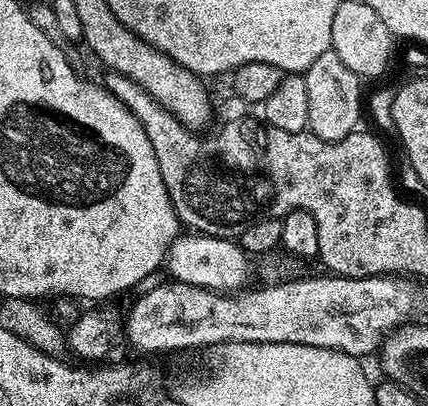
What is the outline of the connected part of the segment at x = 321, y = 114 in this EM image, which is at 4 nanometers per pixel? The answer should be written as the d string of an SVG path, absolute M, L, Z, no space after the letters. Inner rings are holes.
M331 48L310 64L303 74L306 79L309 98L308 130L327 142L340 141L345 136L356 132L361 111L363 115L363 95L361 99L361 79L349 67L345 66L341 57Z

